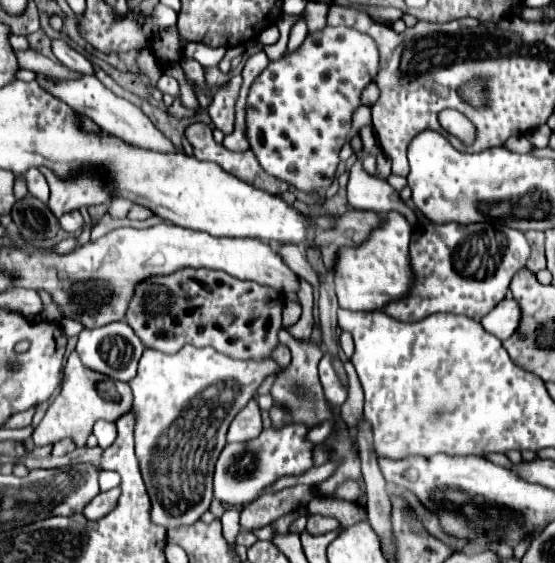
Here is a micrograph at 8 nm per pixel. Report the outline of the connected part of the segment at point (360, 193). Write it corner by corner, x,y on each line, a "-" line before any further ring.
357,160
349,170
347,200
357,210
373,210
373,212
399,210
401,214
407,216
411,224
415,224
415,214
407,208
407,204
399,198
399,194
387,184
387,180
379,180
367,174
363,170
361,160

